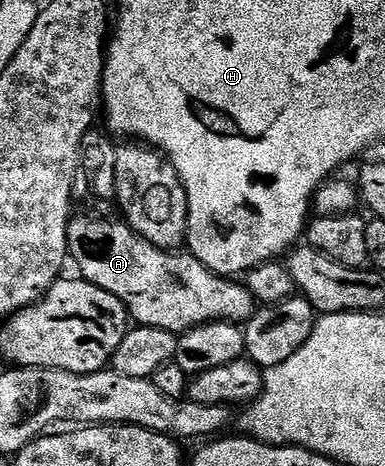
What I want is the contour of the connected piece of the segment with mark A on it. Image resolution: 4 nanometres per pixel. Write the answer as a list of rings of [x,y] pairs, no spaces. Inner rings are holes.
[[[75,214],[66,226],[66,250],[72,263],[78,266],[77,274],[86,282],[115,295],[126,306],[129,318],[135,324],[181,333],[205,323],[242,325],[254,316],[254,298],[241,282],[215,275],[189,253],[161,251],[147,239],[139,237],[125,219],[114,215]]]

